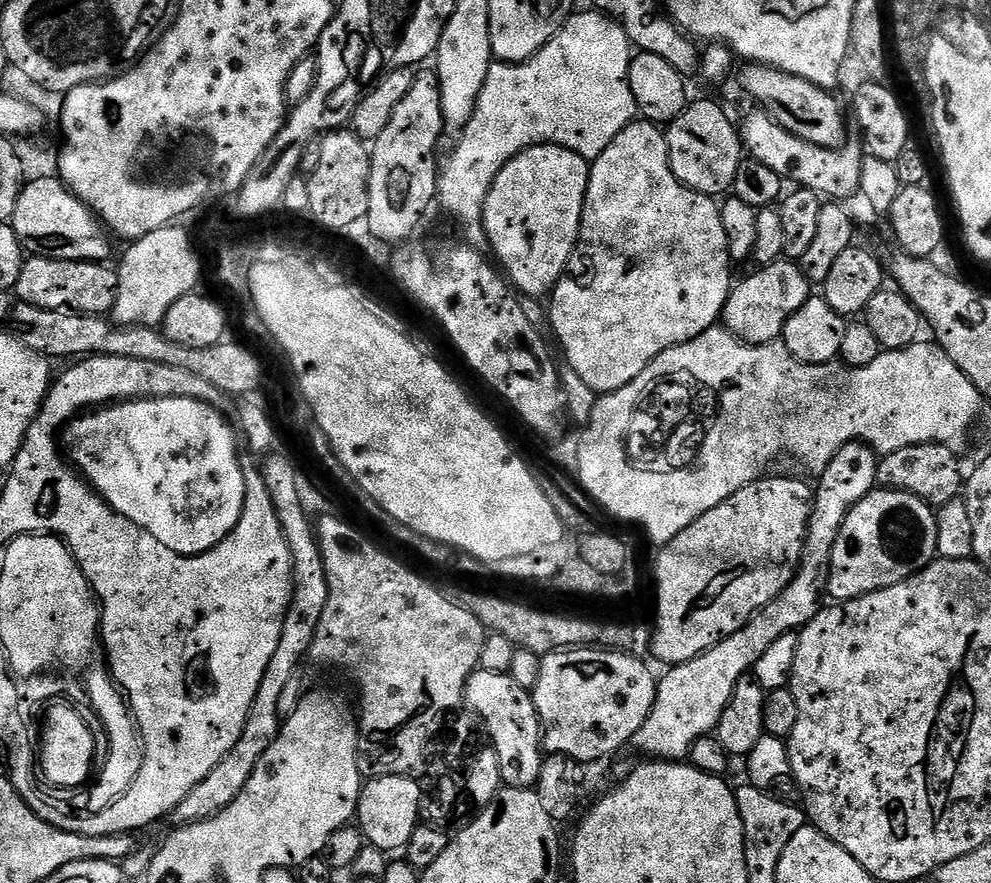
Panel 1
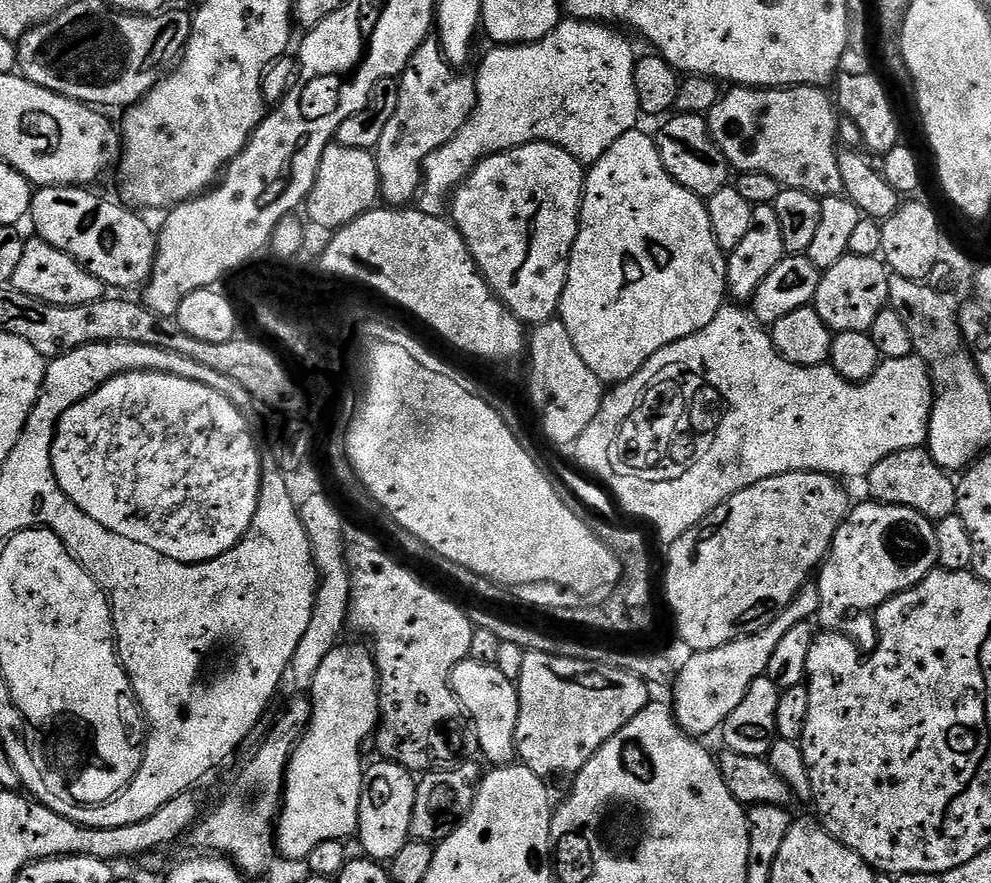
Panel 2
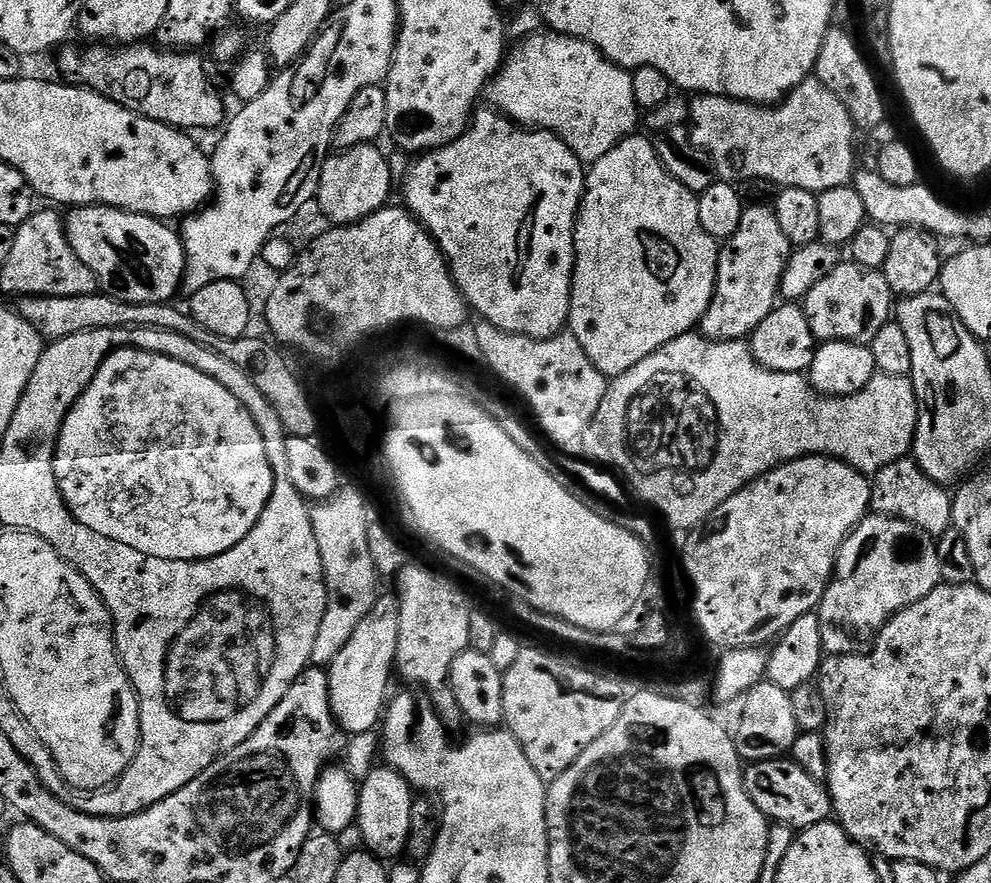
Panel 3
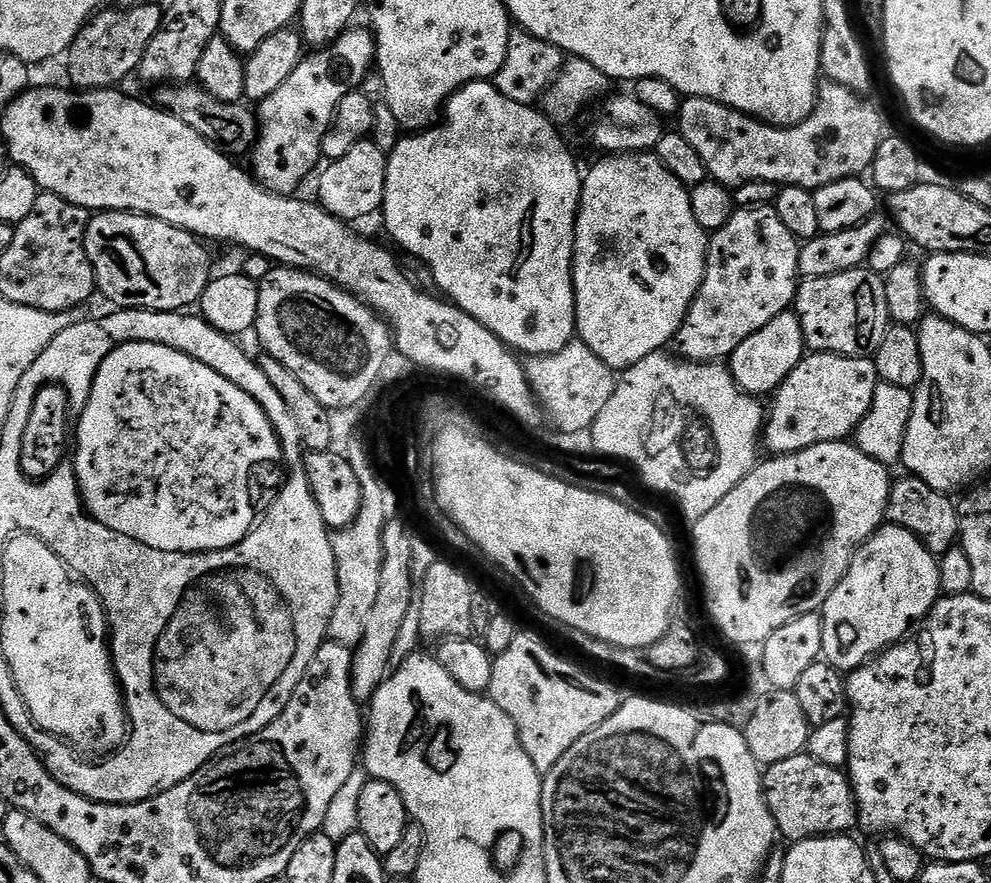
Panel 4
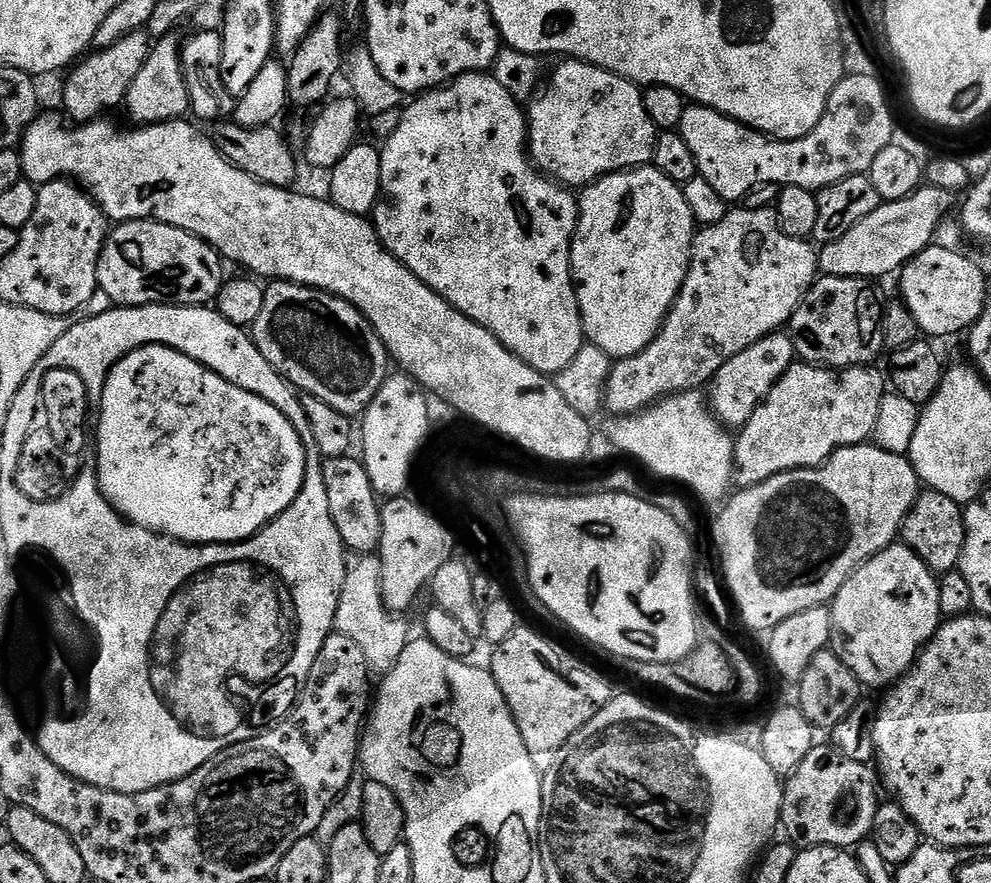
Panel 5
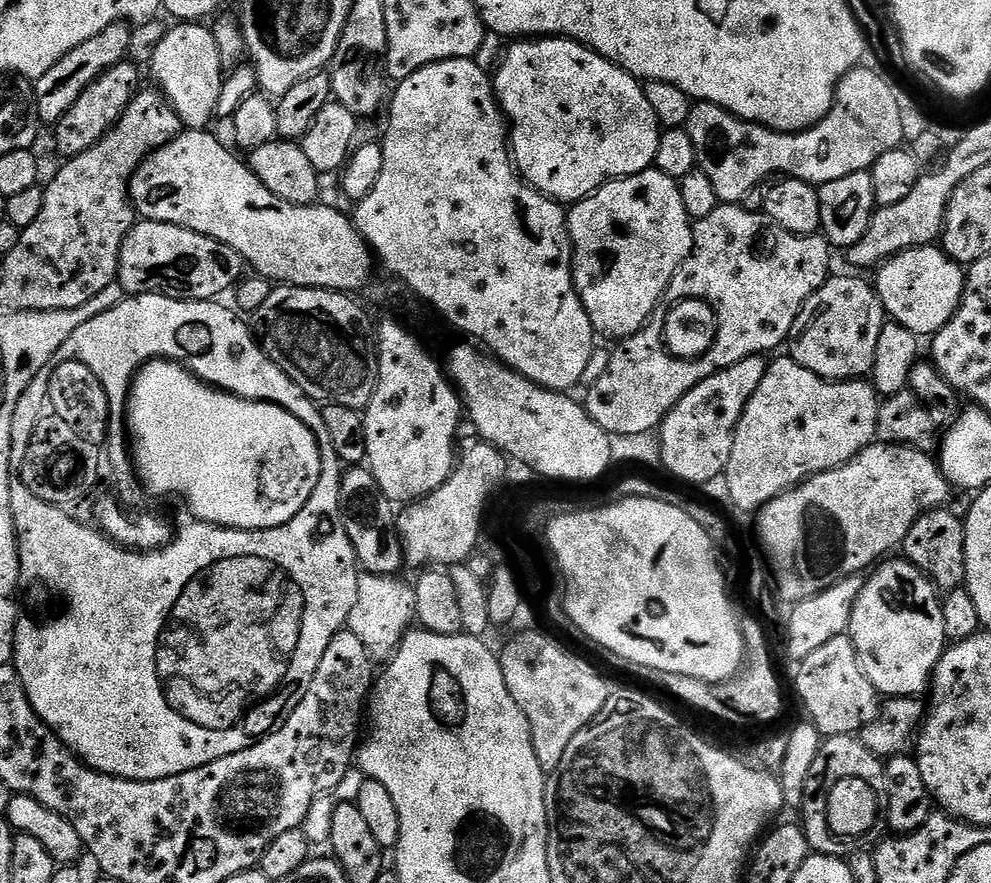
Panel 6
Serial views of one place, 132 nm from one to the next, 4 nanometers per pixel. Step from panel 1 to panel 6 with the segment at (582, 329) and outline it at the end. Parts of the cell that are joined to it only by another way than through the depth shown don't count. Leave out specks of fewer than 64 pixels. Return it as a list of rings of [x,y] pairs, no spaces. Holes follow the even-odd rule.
[[[653,166],[633,176],[624,176],[620,180],[609,180],[608,183],[603,184],[600,189],[592,193],[592,195],[587,196],[586,199],[577,200],[575,204],[571,205],[567,218],[572,281],[576,287],[576,292],[580,296],[582,306],[590,318],[593,332],[599,334],[601,337],[613,336],[613,341],[616,342],[632,336],[639,328],[643,328],[646,321],[652,317],[652,311],[656,308],[656,303],[664,297],[664,292],[667,290],[670,281],[674,278],[678,266],[682,266],[682,262],[688,257],[692,249],[693,221],[688,219],[686,206],[682,206],[682,194],[680,193],[679,183],[674,178],[662,174]]]

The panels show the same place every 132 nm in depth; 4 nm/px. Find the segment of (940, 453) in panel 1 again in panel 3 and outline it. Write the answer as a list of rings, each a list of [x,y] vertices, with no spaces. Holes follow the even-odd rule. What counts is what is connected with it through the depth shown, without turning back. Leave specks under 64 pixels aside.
[[[911,455],[882,466],[872,477],[871,511],[877,516],[889,516],[918,526],[926,534],[939,538],[952,523],[953,493],[945,485],[934,482],[921,470]]]

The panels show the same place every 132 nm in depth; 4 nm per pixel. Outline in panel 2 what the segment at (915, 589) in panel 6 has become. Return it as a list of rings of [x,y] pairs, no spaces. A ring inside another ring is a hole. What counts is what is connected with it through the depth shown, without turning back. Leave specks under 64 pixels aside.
[[[867,502],[849,511],[848,517],[836,531],[832,551],[824,557],[818,569],[820,586],[819,619],[836,620],[847,612],[868,612],[880,608],[889,600],[922,582],[937,567],[938,538],[936,525],[909,508],[893,504]]]

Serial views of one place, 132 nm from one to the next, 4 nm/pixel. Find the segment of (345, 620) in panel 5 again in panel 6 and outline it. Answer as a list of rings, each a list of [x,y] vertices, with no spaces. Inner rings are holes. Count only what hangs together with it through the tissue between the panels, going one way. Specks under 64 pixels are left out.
[[[361,575],[360,581],[358,582],[358,598],[348,615],[347,631],[352,632],[354,638],[358,638],[358,642],[362,642],[362,646],[366,646],[369,656],[376,662],[384,662],[391,657],[392,653],[399,647],[405,634],[413,627],[416,619],[416,611],[414,610],[414,587],[409,581],[407,584],[406,581],[400,579],[401,577],[399,575]]]

